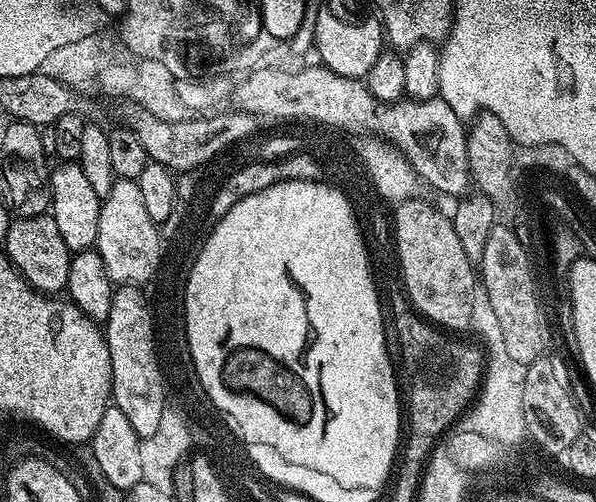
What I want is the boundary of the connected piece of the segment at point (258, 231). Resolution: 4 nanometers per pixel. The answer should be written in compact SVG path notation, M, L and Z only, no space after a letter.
M303 181L273 183L263 191L245 196L229 208L229 212L207 235L188 272L184 320L196 376L212 404L220 412L225 412L237 434L247 434L251 442L267 442L283 450L287 458L295 458L295 462L307 462L307 466L327 470L327 474L339 478L339 482L347 482L347 486L379 486L379 482L383 482L383 474L387 474L387 462L391 462L391 446L395 446L395 386L391 386L394 370L387 370L392 355L387 351L387 338L383 335L384 307L369 290L368 263L365 263L362 253L359 234L352 226L351 214L347 213L347 202L343 202L335 190L306 186Z

